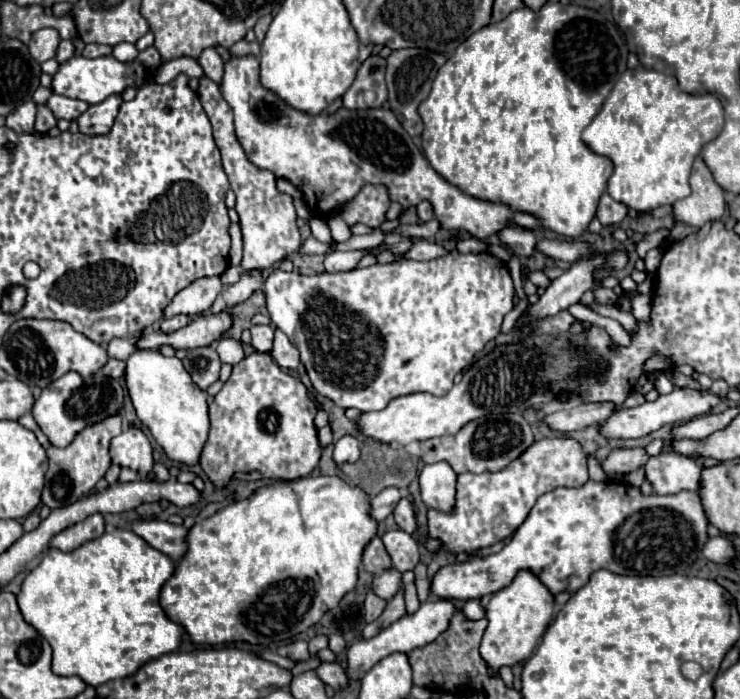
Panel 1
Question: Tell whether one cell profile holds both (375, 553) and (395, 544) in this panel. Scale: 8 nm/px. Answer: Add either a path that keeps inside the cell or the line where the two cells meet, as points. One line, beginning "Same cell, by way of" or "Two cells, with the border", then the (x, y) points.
Two cells, with the border (381, 536), (384, 547), (386, 548), (388, 555), (391, 557), (392, 566)

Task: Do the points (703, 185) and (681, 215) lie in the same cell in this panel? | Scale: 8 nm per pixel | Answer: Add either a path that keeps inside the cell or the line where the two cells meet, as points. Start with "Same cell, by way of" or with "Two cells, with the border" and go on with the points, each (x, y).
Same cell, by way of (700, 205)

